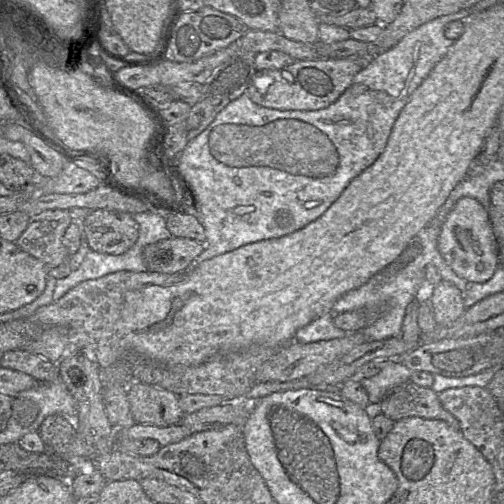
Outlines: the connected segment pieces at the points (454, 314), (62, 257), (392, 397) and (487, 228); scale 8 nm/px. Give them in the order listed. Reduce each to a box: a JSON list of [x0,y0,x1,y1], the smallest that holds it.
[[429,280,466,326],[15,210,72,268],[380,382,461,432],[438,197,499,283]]

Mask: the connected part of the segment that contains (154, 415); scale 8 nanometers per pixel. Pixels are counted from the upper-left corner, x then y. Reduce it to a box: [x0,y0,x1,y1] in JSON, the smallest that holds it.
[127,382,185,427]

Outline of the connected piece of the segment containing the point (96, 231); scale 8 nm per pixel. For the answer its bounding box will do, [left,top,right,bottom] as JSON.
[82,209,140,255]

